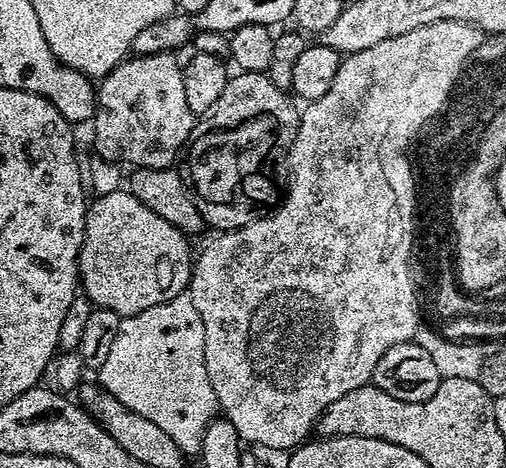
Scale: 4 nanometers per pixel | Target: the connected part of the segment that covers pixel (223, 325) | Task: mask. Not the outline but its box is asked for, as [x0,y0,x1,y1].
[186,20,481,450]

